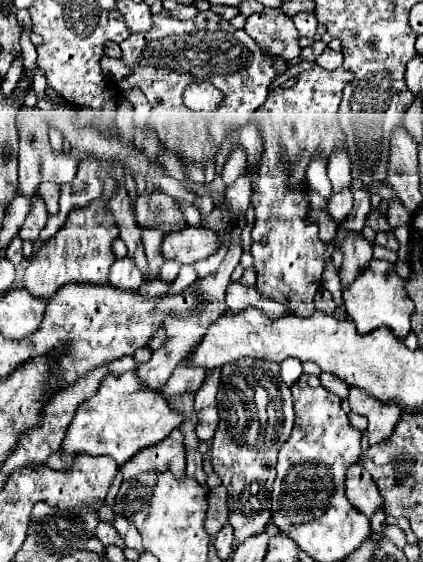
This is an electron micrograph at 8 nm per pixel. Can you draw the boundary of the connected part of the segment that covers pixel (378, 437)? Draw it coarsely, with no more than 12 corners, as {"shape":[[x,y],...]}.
{"shape":[[349,389],[353,413],[367,417],[369,445],[385,441],[401,417],[361,389]]}

